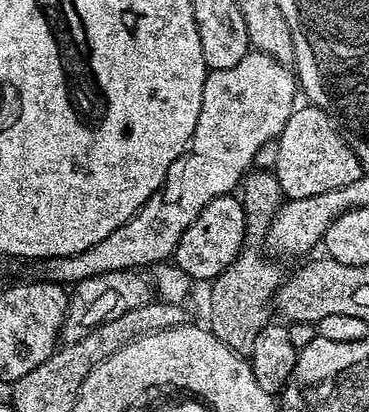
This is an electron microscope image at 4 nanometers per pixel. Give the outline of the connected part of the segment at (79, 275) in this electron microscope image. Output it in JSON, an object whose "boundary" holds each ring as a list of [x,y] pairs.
{"boundary":[[[249,51],[242,60],[234,63],[234,67],[211,70],[202,87],[202,111],[198,111],[198,127],[194,127],[194,135],[188,141],[188,148],[182,151],[182,155],[178,155],[178,159],[174,159],[159,196],[146,199],[146,203],[128,220],[127,225],[106,235],[106,239],[102,239],[102,243],[98,243],[93,249],[78,251],[65,257],[47,258],[43,262],[43,280],[71,287],[94,275],[123,269],[136,271],[144,267],[140,265],[155,267],[167,262],[175,254],[178,239],[182,239],[186,227],[190,227],[190,223],[198,219],[202,207],[206,207],[210,199],[218,199],[223,193],[232,193],[235,185],[237,188],[253,168],[252,160],[268,144],[269,148],[279,138],[280,132],[286,127],[286,119],[290,119],[293,109],[297,108],[296,93],[298,97],[298,78],[295,72],[285,62],[265,53]]]}

